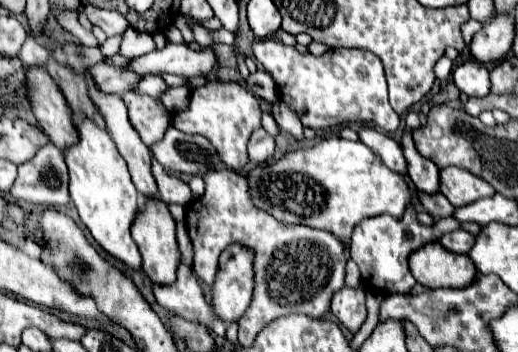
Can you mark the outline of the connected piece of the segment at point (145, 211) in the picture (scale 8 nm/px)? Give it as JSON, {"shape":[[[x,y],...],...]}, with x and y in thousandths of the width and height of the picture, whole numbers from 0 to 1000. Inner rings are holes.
{"shape":[[[280,560],[280,577],[268,588],[261,628],[253,639],[253,673],[261,679],[272,713],[272,730],[276,730],[272,764],[284,776],[284,787],[307,810],[334,804],[338,770],[349,736],[342,713],[342,685],[338,685],[338,628],[322,594],[322,577],[315,577],[307,560]]]}

